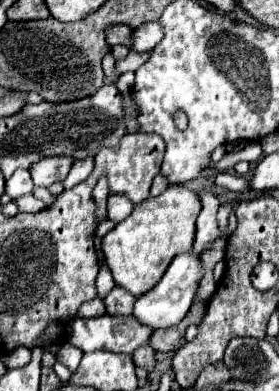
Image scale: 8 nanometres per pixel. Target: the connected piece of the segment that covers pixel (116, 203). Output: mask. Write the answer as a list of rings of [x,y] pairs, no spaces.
[[[122,193],[108,195],[108,213],[114,215],[112,221],[116,221],[116,223],[124,221],[132,213],[132,209],[134,209],[134,203],[126,195],[122,195]]]

